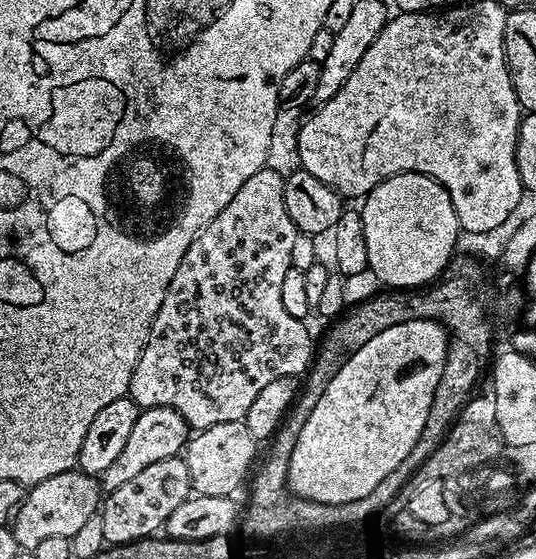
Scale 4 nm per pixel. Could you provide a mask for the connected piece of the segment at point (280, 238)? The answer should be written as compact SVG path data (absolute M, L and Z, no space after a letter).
M265 166L262 170L258 170L258 174L254 174L254 178L246 178L246 182L242 182L238 194L234 194L234 198L230 198L226 210L222 210L218 214L218 218L214 218L214 222L205 226L194 238L194 242L190 242L190 250L186 250L186 254L182 254L182 262L178 262L178 270L174 270L174 278L170 278L166 298L162 298L162 306L158 306L158 314L150 326L148 341L138 358L138 366L134 366L130 378L128 395L139 408L143 410L166 406L178 410L178 414L182 414L189 429L209 428L210 426L218 426L218 422L243 420L244 415L250 410L254 398L258 398L259 392L269 382L275 382L276 379L287 376L300 378L309 371L314 359L314 340L312 344L311 334L304 329L306 327L305 321L294 318L287 312L286 306L282 306L282 281L285 280L288 271L293 268L290 253L294 250L296 235L298 233L294 222L290 222L290 214L286 214L284 176L281 173L276 173L272 166Z

